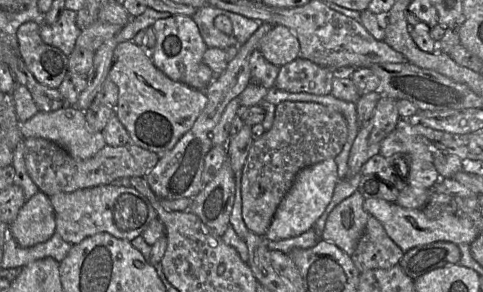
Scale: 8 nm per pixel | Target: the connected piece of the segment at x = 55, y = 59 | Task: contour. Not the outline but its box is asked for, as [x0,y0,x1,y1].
[17,21,68,89]

